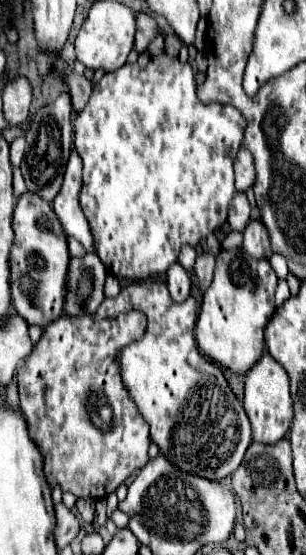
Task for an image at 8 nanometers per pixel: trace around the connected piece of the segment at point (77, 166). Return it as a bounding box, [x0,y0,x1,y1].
[52,151,94,251]

